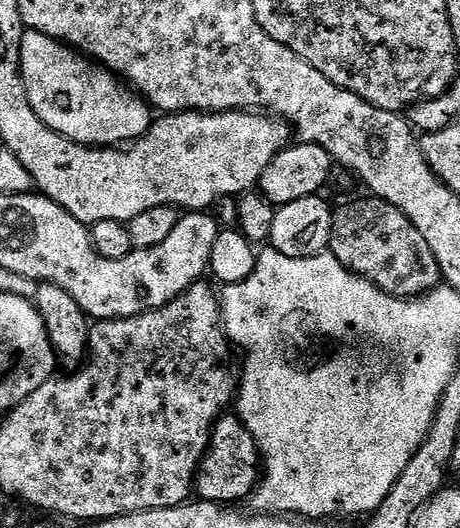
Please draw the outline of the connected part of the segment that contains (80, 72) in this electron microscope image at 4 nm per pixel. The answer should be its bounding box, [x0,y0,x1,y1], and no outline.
[19,30,152,148]

